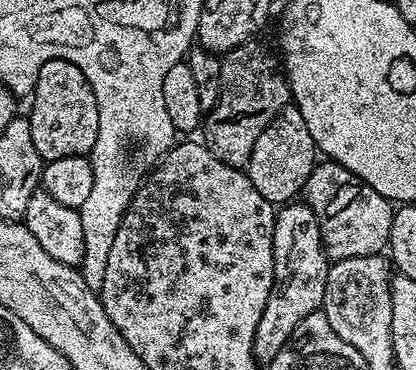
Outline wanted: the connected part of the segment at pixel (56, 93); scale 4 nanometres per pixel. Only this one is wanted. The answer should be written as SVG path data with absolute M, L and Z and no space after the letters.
M50 59L38 71L38 83L30 95L32 113L27 114L34 147L44 163L66 159L70 155L91 154L94 139L100 134L100 108L94 91L74 63L66 59Z

